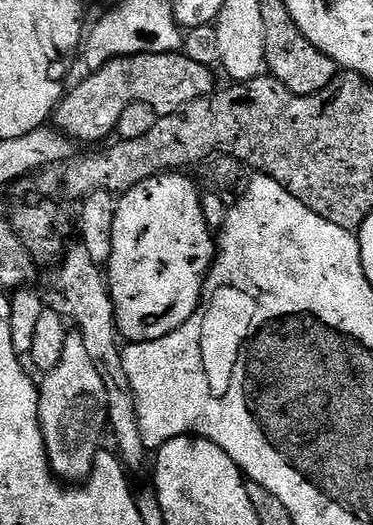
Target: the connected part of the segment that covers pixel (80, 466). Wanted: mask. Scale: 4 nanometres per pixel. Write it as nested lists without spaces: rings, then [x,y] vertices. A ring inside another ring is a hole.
[[[70,333],[59,365],[44,372],[42,379],[45,380],[39,383],[39,421],[49,468],[58,480],[69,485],[80,484],[93,472],[95,457],[103,447],[101,438],[104,435],[106,438],[109,425],[107,385],[103,385],[103,377],[99,377],[99,369],[95,369],[95,361],[91,361],[80,333]]]

